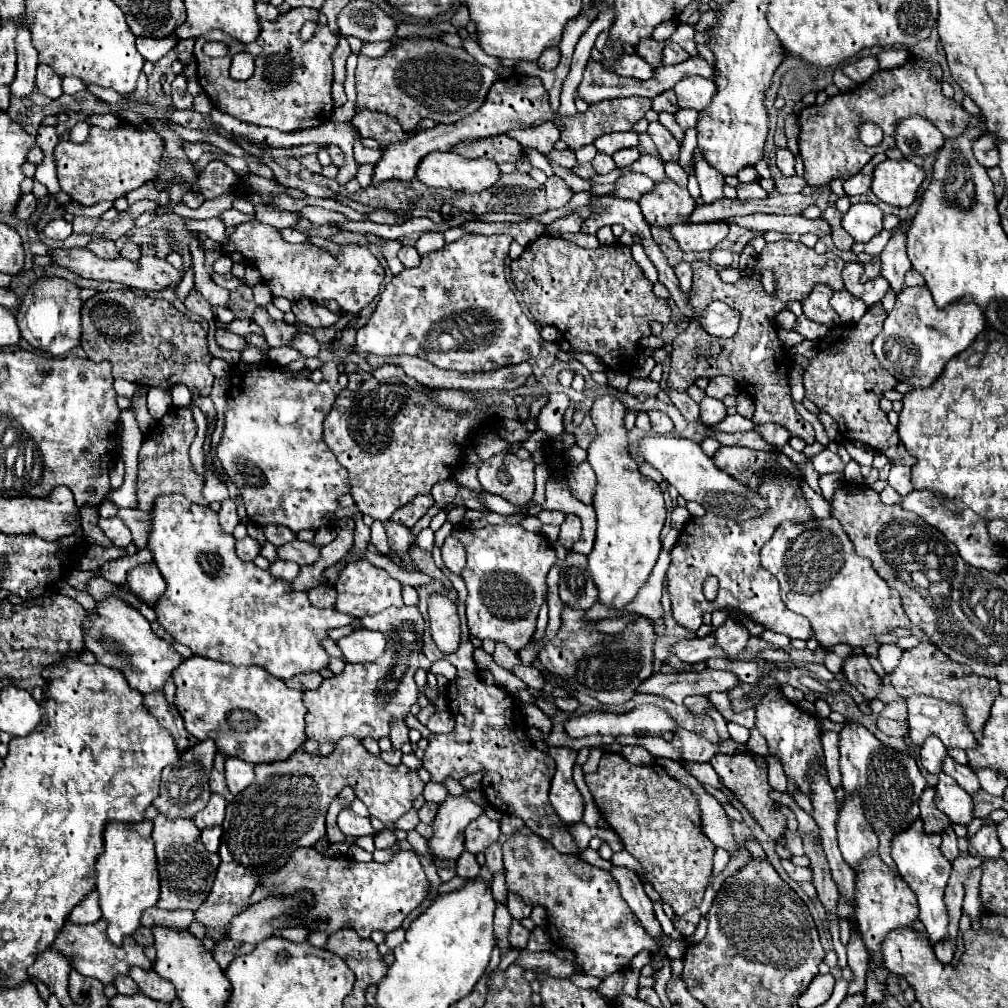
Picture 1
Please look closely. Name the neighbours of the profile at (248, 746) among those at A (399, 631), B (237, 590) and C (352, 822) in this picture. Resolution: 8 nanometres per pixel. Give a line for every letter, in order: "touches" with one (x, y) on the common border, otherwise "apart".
A: touches (304, 715)
B: touches (241, 665)
C: apart

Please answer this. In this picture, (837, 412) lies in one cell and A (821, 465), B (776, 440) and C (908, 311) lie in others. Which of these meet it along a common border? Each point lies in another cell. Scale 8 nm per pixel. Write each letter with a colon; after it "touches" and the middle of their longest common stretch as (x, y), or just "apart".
A: apart
B: apart
C: touches (877, 357)

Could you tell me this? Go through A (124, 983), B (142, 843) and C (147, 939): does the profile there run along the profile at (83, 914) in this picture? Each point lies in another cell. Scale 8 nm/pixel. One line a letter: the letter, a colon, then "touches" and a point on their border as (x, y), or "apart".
A: apart
B: touches (99, 903)
C: apart

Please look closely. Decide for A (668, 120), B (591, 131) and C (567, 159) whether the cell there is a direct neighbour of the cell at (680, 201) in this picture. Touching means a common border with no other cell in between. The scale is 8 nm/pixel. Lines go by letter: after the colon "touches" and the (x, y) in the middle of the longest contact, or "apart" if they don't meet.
A: apart
B: apart
C: apart

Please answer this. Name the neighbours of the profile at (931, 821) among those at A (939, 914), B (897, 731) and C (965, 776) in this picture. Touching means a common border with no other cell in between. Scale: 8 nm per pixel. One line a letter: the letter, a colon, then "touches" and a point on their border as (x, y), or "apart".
A: touches (925, 830)
B: apart
C: apart

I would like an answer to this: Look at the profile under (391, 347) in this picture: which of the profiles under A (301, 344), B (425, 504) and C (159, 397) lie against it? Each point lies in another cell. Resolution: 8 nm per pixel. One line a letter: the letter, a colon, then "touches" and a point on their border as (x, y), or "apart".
A: apart
B: apart
C: apart

